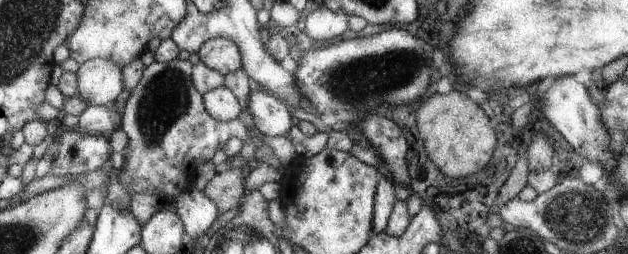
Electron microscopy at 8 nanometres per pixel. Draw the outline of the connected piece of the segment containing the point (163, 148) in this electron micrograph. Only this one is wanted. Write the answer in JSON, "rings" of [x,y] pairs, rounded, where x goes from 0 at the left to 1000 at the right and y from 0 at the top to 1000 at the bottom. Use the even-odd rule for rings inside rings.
{"rings":[[[301,236],[245,240],[228,276],[226,315],[194,433],[193,508],[204,535],[205,602],[196,610],[188,717],[210,776],[226,760],[260,764],[271,803],[280,764],[306,732],[309,677],[322,630],[344,630],[366,543],[398,555],[401,520],[385,472],[347,480],[326,429],[325,378],[309,339],[306,283]]]}

